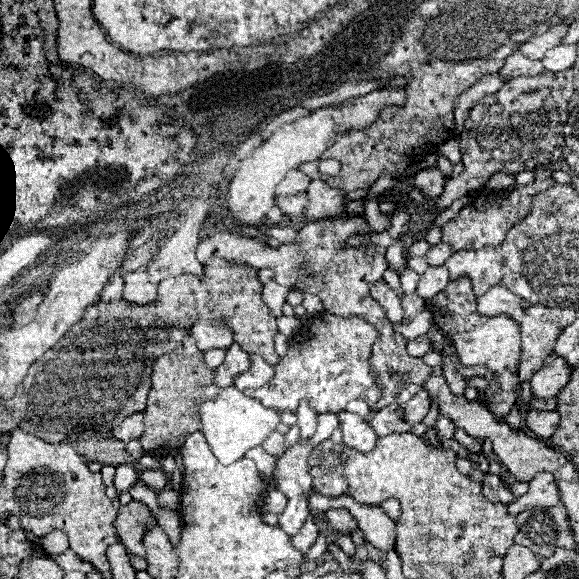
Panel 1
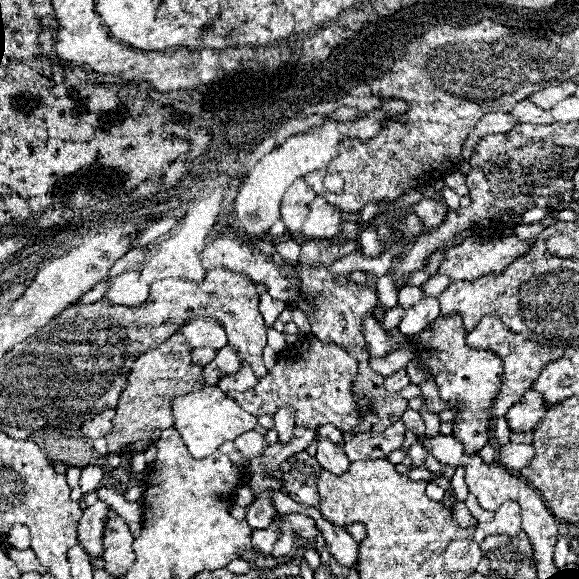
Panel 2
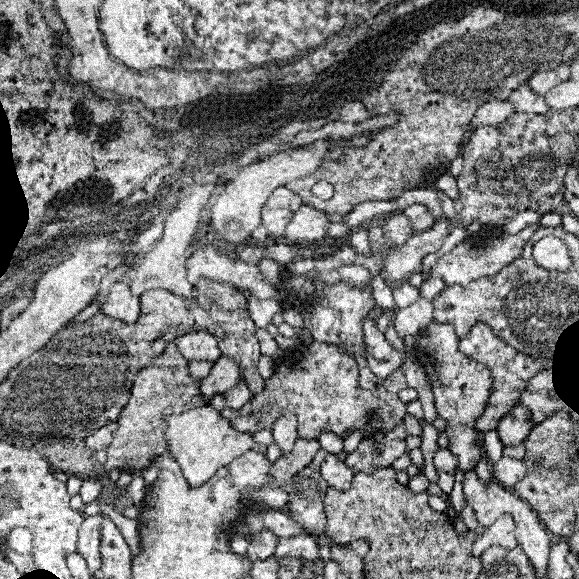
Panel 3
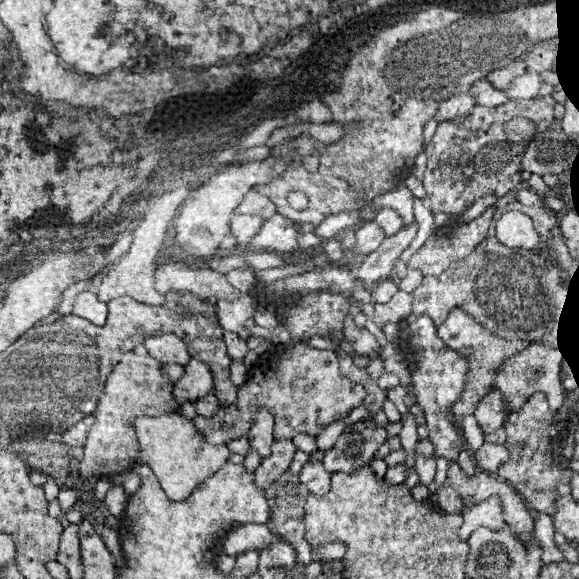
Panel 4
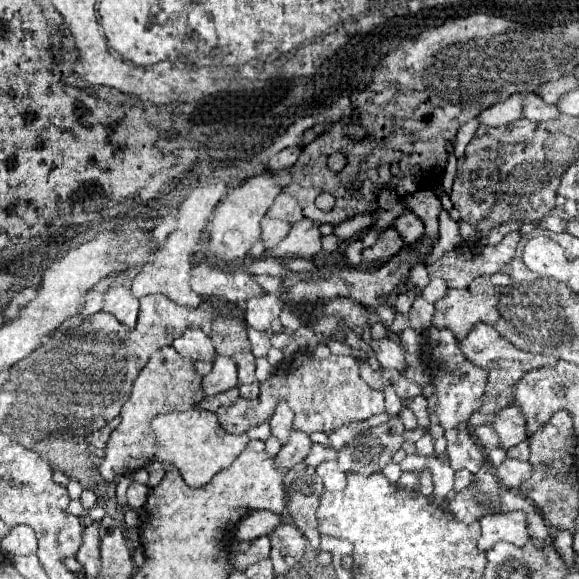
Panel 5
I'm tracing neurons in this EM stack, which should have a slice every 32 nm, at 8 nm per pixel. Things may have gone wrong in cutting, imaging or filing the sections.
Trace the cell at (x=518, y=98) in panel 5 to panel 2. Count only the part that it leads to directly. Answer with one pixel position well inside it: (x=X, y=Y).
(x=500, y=123)

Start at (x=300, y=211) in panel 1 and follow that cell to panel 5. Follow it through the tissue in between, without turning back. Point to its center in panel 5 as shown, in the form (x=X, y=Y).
(x=273, y=231)

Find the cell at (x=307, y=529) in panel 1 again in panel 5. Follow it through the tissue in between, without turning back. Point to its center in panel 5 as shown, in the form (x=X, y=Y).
(x=262, y=574)

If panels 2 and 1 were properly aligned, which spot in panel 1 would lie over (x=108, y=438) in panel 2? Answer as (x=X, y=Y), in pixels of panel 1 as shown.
(x=140, y=439)

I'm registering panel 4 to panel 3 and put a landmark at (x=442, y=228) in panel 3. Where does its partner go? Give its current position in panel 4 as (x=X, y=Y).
(x=413, y=226)

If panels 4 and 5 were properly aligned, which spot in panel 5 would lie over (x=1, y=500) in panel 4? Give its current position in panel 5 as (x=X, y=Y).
(x=24, y=495)

